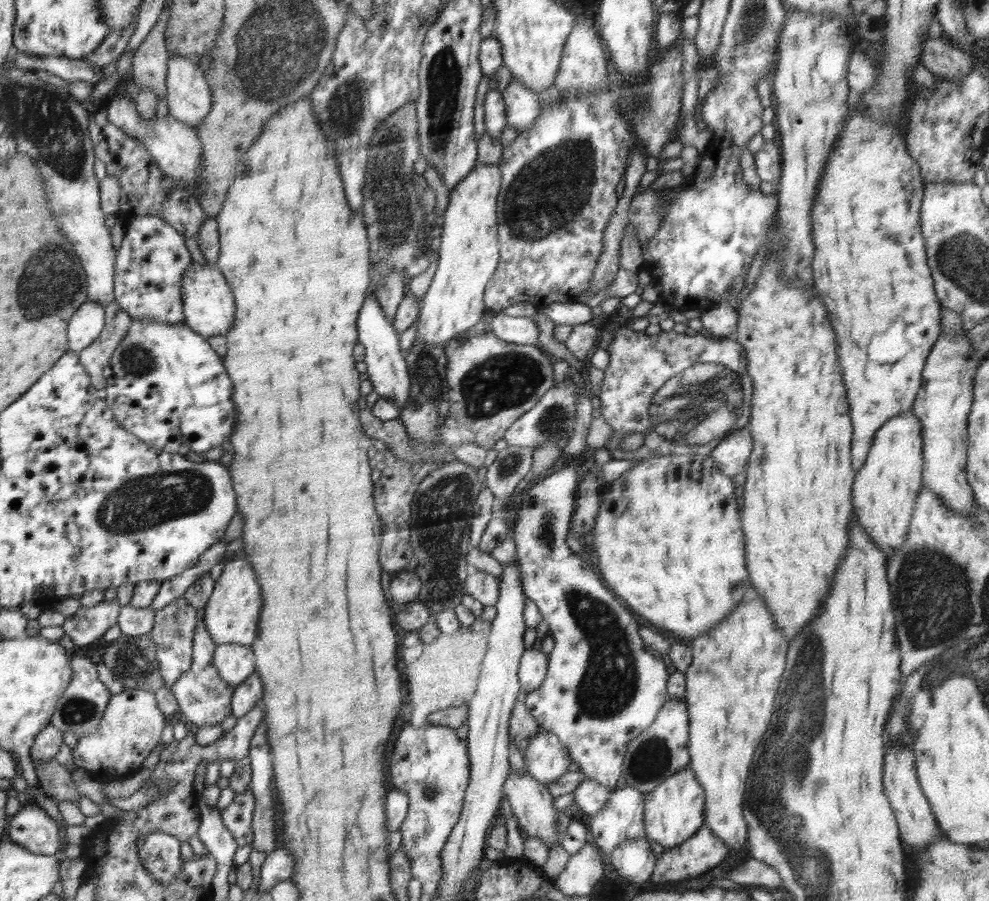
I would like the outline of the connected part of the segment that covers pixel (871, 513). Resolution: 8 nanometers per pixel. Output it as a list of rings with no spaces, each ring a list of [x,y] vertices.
[[[907,410],[885,422],[875,434],[867,459],[853,482],[851,501],[857,523],[877,544],[886,561],[895,555],[896,548],[904,544],[915,500],[921,491],[921,430],[922,425],[913,410]]]

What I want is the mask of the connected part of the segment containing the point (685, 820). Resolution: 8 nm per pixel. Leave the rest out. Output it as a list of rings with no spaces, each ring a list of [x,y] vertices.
[[[691,766],[675,772],[645,794],[643,821],[646,838],[655,840],[665,850],[682,844],[704,825],[704,801],[704,789],[698,784]]]

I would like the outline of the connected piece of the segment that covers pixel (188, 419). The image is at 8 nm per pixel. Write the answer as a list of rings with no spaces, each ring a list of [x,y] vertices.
[[[132,318],[128,334],[113,352],[113,358],[103,372],[108,381],[104,399],[125,429],[134,432],[134,436],[146,444],[182,456],[188,452],[205,453],[228,442],[236,424],[236,405],[233,401],[235,390],[227,371],[224,359],[210,347],[207,339],[184,322],[168,324]]]

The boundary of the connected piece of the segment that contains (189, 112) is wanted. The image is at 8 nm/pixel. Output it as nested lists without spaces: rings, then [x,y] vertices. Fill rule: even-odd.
[[[169,54],[166,77],[167,109],[170,116],[190,127],[198,127],[213,105],[212,89],[197,63]]]

